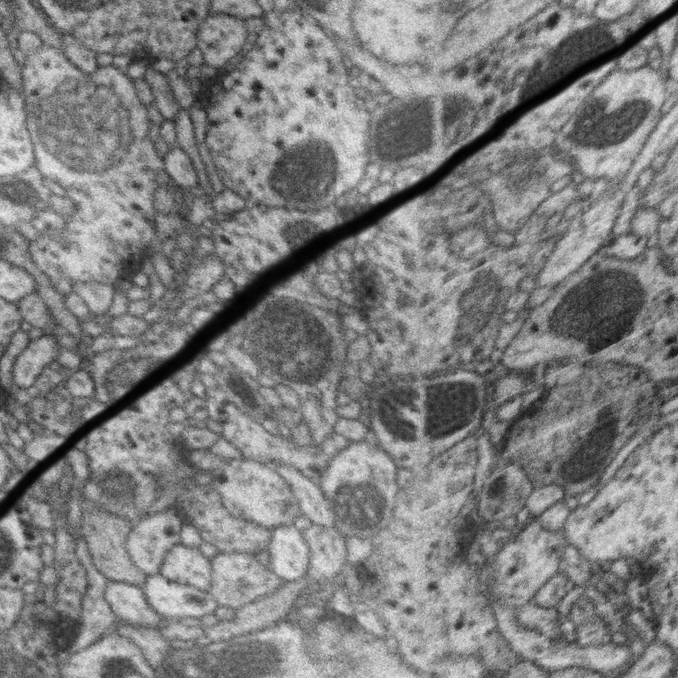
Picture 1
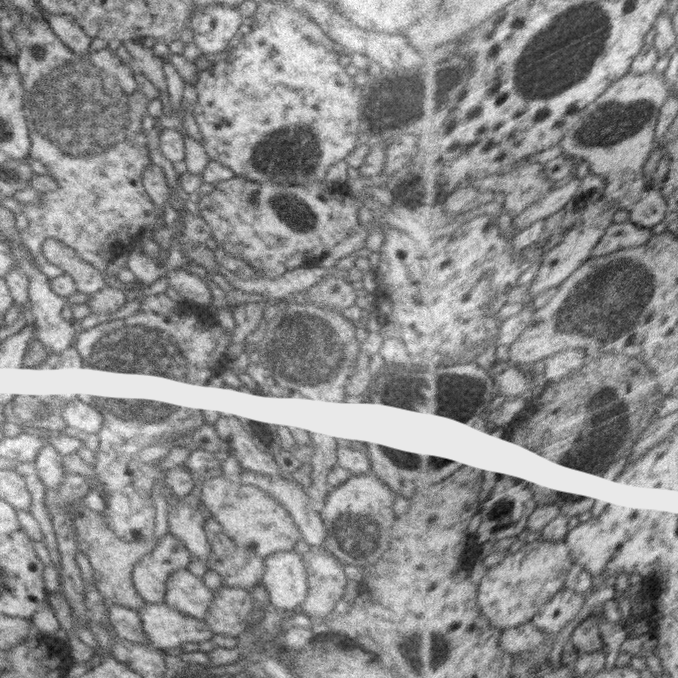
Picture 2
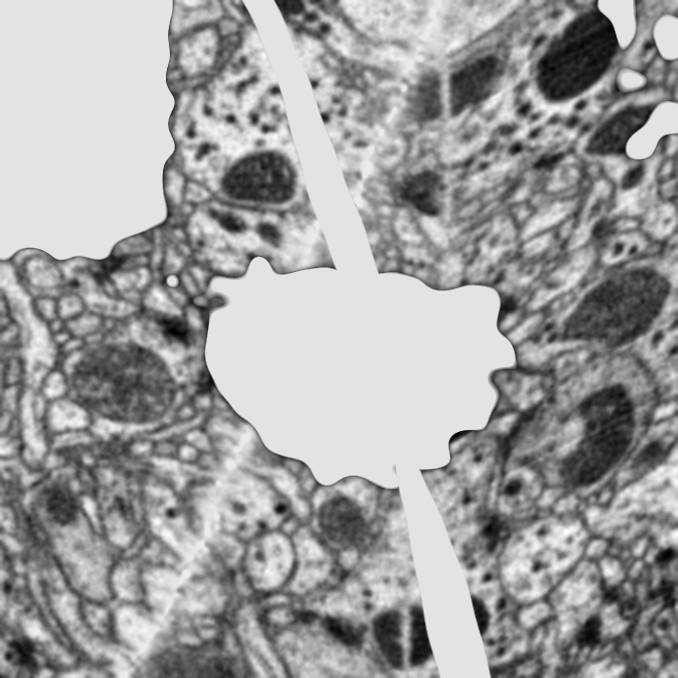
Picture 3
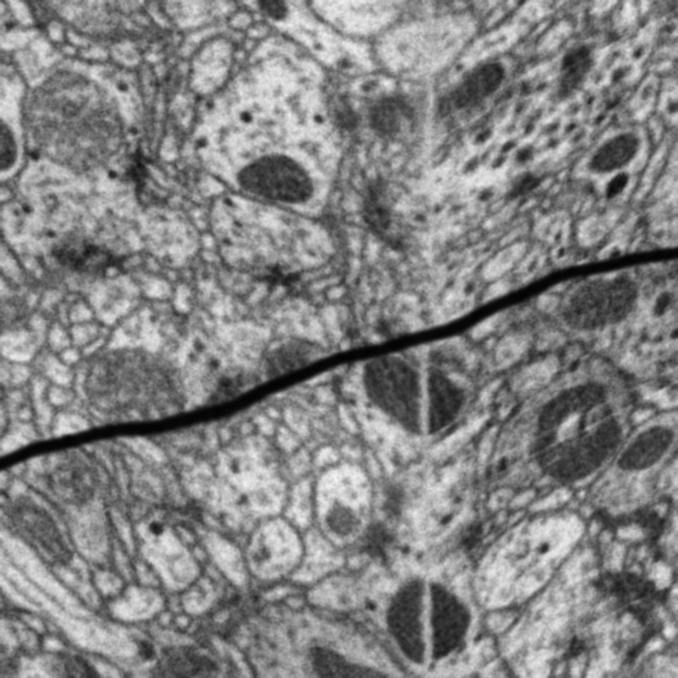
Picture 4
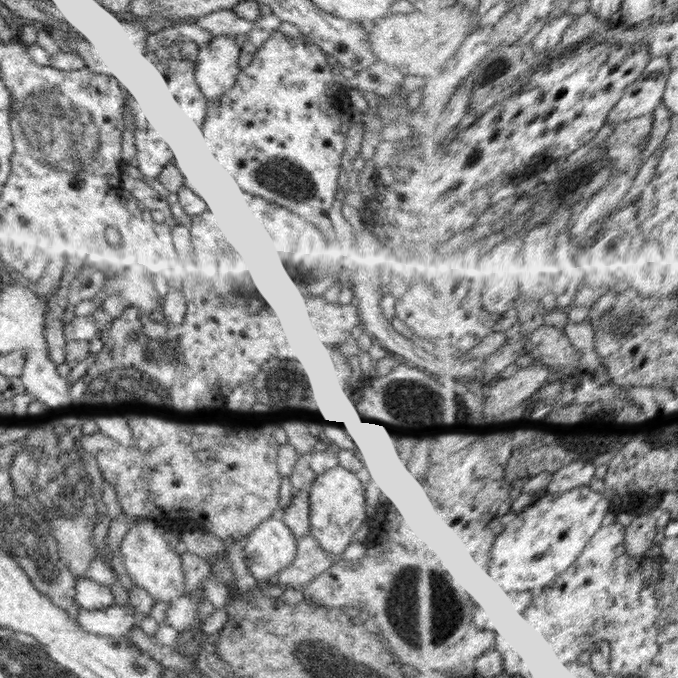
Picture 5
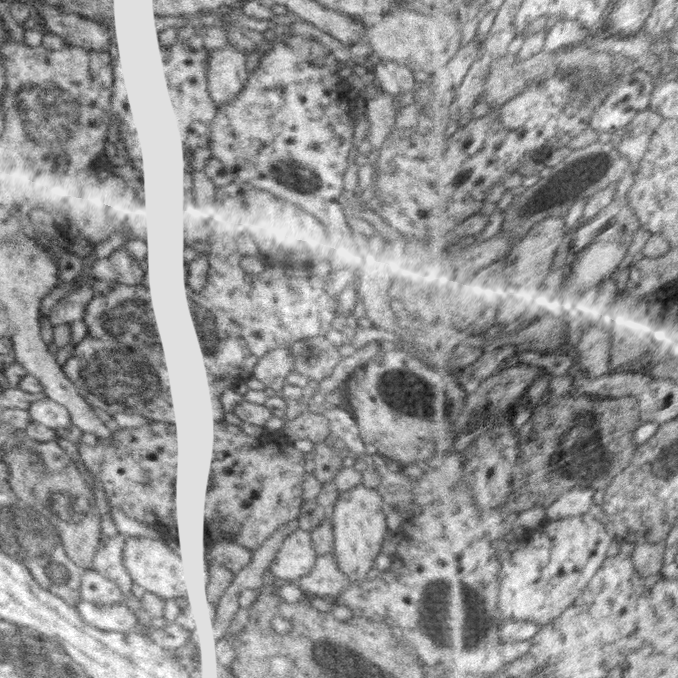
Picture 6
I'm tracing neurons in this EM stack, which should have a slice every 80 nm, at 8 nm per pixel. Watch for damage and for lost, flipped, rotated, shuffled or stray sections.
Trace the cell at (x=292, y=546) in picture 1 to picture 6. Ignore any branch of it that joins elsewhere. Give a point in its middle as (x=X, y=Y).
(x=296, y=558)

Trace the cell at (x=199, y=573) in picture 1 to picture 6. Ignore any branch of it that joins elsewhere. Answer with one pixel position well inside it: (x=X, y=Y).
(x=151, y=562)

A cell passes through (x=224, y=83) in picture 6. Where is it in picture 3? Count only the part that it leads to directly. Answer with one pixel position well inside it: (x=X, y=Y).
(x=197, y=53)

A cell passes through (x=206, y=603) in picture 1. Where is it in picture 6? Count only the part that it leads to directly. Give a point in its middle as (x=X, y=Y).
(x=114, y=618)

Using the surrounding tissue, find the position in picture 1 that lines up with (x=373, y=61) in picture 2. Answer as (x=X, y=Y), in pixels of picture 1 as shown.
(x=380, y=86)

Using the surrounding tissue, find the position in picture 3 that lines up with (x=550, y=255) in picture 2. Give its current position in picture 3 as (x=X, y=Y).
(x=566, y=259)

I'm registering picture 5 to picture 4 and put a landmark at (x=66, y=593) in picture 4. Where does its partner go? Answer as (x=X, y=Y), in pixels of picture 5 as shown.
(x=54, y=611)

